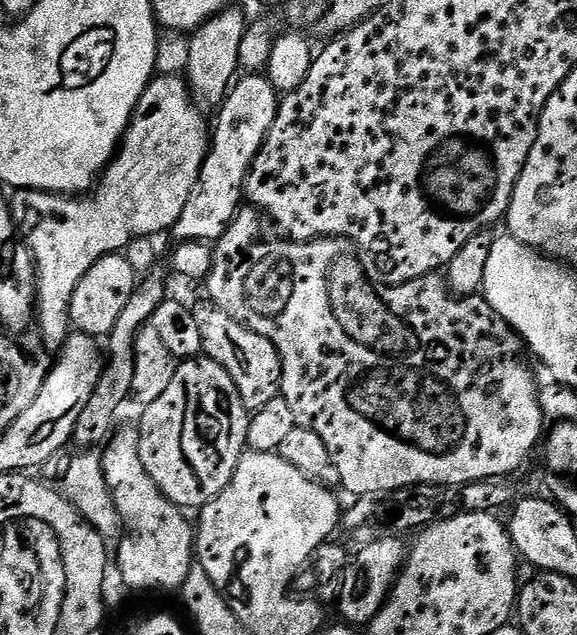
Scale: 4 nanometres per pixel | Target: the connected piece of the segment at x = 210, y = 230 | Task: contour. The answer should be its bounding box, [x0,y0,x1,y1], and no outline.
[173,71,281,242]

